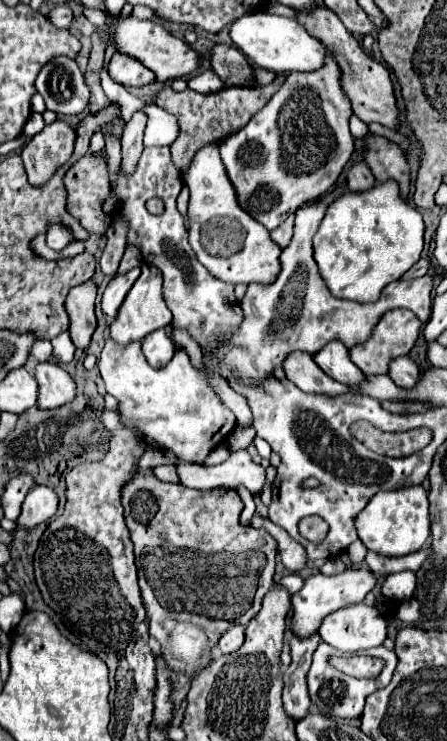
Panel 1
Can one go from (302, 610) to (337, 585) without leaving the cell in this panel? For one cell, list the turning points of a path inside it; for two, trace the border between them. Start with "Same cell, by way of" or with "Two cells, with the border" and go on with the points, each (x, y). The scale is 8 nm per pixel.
Same cell, by way of (307, 608), (312, 595)

